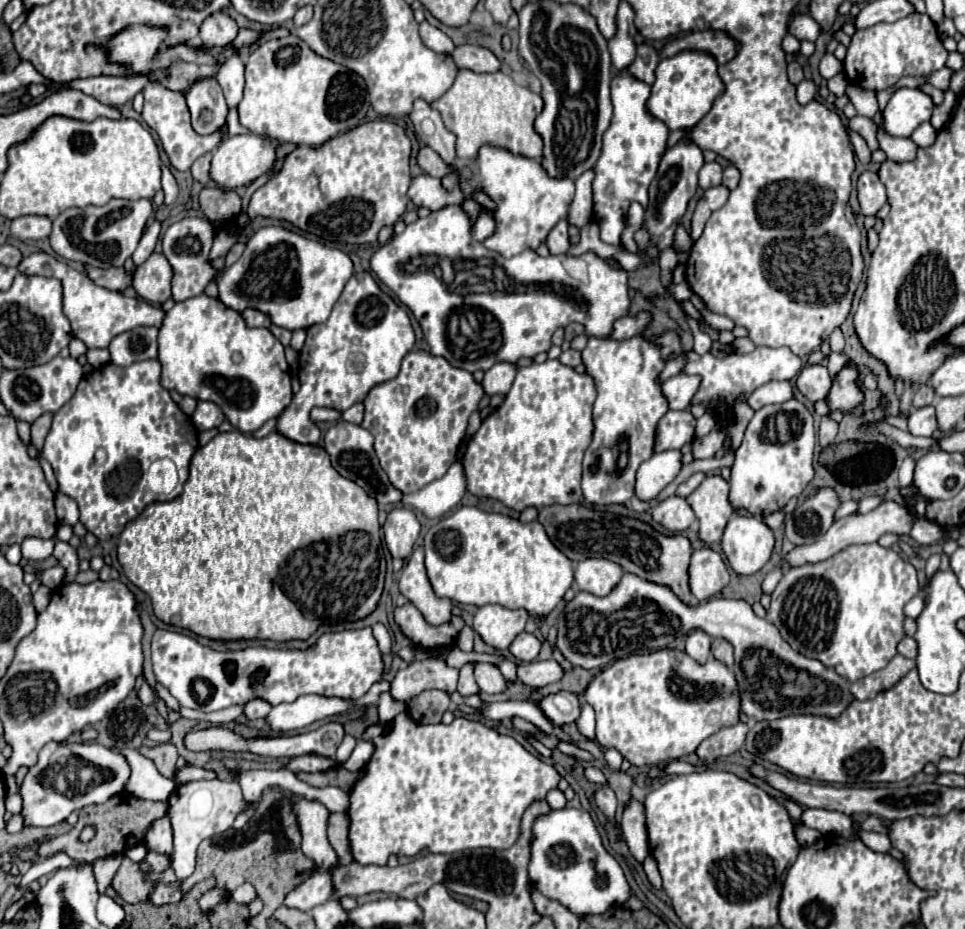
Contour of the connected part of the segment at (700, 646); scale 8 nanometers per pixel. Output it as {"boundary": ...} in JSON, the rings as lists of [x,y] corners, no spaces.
{"boundary":[[[693,631],[687,637],[687,647],[685,651],[697,661],[705,663],[711,657],[711,637],[705,631]]]}

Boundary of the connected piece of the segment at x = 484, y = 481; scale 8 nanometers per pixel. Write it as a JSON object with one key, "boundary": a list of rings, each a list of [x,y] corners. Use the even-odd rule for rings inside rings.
{"boundary":[[[547,359],[545,363],[533,363],[529,367],[521,367],[517,371],[517,377],[513,381],[511,391],[507,393],[505,401],[501,407],[497,407],[479,427],[479,431],[471,437],[465,455],[463,455],[463,469],[465,469],[465,477],[467,477],[467,491],[477,495],[477,497],[491,497],[491,499],[499,499],[503,501],[507,507],[523,511],[527,507],[549,507],[549,505],[571,505],[571,503],[581,503],[583,493],[581,493],[581,461],[583,461],[583,453],[591,443],[591,433],[593,433],[593,421],[591,421],[591,409],[593,409],[593,401],[595,401],[595,385],[593,379],[589,375],[579,375],[573,371],[573,367],[567,367],[559,361],[551,361]]]}

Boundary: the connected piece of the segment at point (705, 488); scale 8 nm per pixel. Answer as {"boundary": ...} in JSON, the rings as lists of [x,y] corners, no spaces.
{"boundary":[[[707,475],[701,485],[687,497],[699,519],[699,537],[705,543],[721,539],[723,529],[733,515],[733,507],[727,501],[729,483],[721,475]]]}

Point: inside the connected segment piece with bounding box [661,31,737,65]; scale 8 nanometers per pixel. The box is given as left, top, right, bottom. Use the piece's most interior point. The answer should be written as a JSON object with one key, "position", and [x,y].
{"position":[720,45]}

